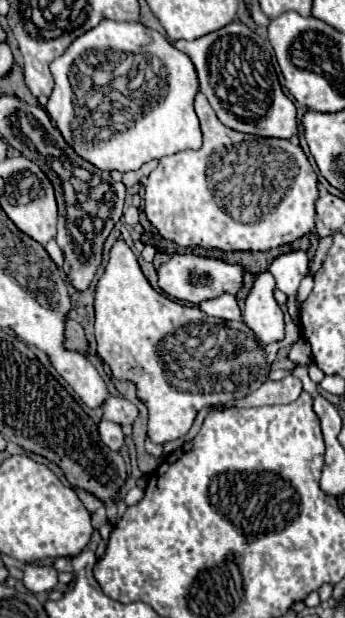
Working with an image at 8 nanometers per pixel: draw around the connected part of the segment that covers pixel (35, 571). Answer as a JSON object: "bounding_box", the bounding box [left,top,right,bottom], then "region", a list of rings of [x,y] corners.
{"bounding_box":[18,564,58,594],"region":[[[18,564],[24,570],[24,586],[32,592],[32,594],[40,594],[40,592],[50,592],[56,588],[58,584],[58,574],[56,570],[46,564],[46,566],[34,566],[34,564]]]}

